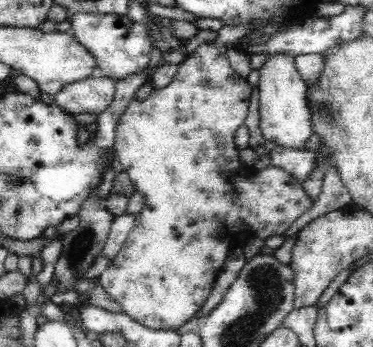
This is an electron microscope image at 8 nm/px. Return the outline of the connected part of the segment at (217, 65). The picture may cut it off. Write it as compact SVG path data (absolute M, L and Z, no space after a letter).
M248 23L247 25L235 27L222 26L216 31L214 39L202 43L191 57L179 64L177 73L168 86L158 89L154 88L145 101L138 102L136 99L133 99L123 110L124 114L122 114L122 117L119 118L112 154L121 162L123 171L129 174L129 179L134 186L134 192L140 192L144 196L144 206L141 212L136 215L134 226L132 226L132 230L124 241L120 252L109 262L107 269L99 276L99 284L105 288L105 291L119 304L127 316L130 316L134 321L147 328L172 331L192 320L197 315L196 312L200 310L201 304L205 302L206 296L213 290L218 273L227 261L227 254L230 250L242 246L249 238L258 237L266 240L271 236L284 236L285 232L296 222L296 219L300 218L312 206L312 203L302 191L300 183L289 172L283 171L278 167L270 167L266 174L261 175L258 170L253 169L252 165L248 167L239 159L239 149L234 143L234 137L236 130L242 124L245 124L247 119L248 103L250 102L253 87L230 67L230 61L226 58L226 52L233 48L233 44L241 36L250 34L256 28L259 28L258 23L255 25L254 23Z

